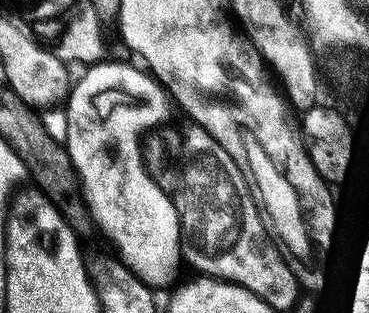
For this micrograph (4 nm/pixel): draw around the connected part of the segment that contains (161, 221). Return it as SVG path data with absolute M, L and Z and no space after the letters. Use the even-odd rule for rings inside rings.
M101 61L99 63L91 64L87 68L88 71L80 80L71 84L66 100L66 108L68 107L68 116L64 119L64 135L62 134L63 142L66 144L68 157L72 162L72 170L76 174L78 180L78 191L82 196L83 205L86 208L91 222L100 226L100 231L109 239L110 242L116 246L115 254L118 256L121 263L132 271L147 287L159 289L159 287L171 288L177 282L176 270L182 267L182 256L180 253L180 222L177 219L177 213L172 205L172 198L167 190L161 184L155 183L152 176L148 174L144 167L142 160L142 151L140 148L140 138L151 129L156 129L160 122L168 115L168 103L170 107L169 98L166 92L155 78L147 70L141 69L139 66L131 67L128 63L108 63L109 61Z

